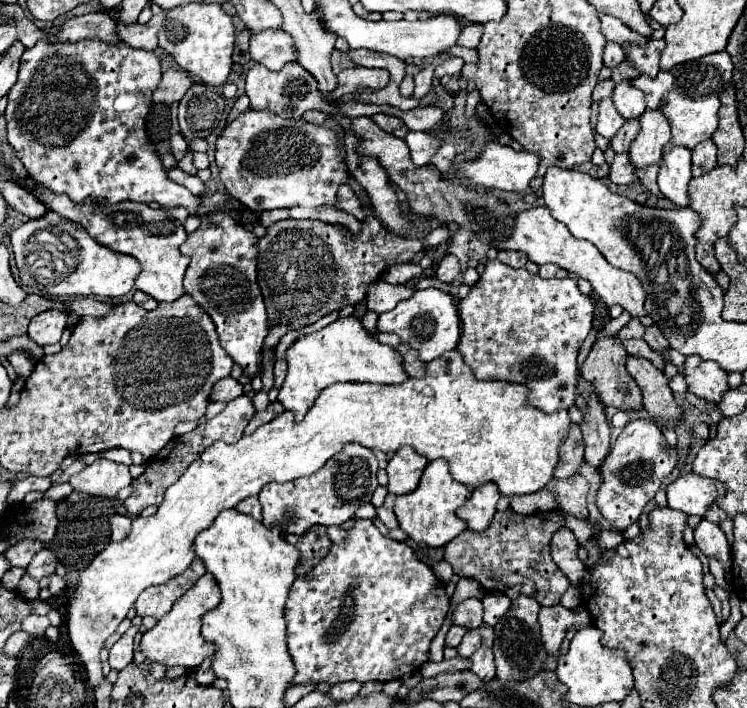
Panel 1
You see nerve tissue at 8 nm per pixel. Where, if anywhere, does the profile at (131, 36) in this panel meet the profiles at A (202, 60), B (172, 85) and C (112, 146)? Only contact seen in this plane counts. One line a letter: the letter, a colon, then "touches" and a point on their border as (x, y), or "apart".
A: touches (160, 30)
B: apart
C: touches (137, 47)

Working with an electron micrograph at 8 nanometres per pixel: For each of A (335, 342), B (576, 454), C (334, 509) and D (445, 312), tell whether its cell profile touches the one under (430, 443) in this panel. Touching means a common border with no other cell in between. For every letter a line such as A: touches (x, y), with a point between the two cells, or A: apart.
A: touches (338, 382)
B: touches (558, 448)
C: touches (319, 469)
D: touches (441, 355)

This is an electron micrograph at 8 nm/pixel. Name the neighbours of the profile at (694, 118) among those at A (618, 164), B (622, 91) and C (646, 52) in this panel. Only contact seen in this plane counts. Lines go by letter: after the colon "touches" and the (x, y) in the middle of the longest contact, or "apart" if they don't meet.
A: apart
B: touches (640, 90)
C: touches (650, 77)

